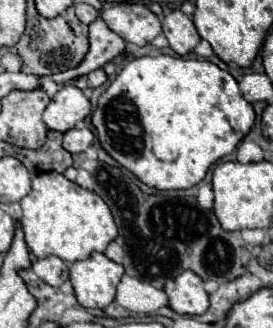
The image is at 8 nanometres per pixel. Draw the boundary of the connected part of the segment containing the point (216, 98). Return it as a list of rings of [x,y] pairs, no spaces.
[[[159,54],[159,56],[141,56],[141,58],[135,58],[129,64],[125,64],[125,68],[117,74],[117,78],[109,84],[109,88],[99,96],[99,106],[93,112],[91,120],[93,120],[93,126],[97,128],[97,136],[99,136],[99,142],[101,142],[103,150],[111,158],[115,158],[121,166],[131,170],[143,184],[147,184],[151,188],[157,188],[157,190],[179,190],[179,188],[191,188],[191,186],[199,184],[205,178],[211,164],[215,164],[219,158],[231,154],[237,148],[237,144],[243,140],[243,136],[251,130],[251,126],[255,122],[255,112],[253,112],[253,106],[243,98],[243,94],[241,94],[241,90],[237,86],[237,80],[229,72],[215,66],[213,62],[197,60],[197,58],[181,58],[181,56]]]

